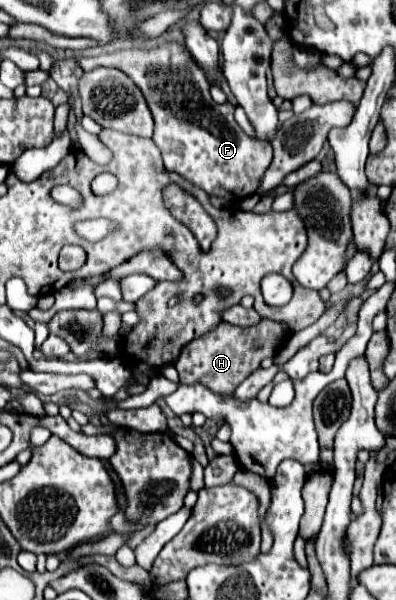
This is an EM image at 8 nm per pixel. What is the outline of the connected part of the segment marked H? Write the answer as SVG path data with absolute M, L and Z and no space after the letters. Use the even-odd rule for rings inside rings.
M265 318L265 332L247 332L245 328L233 324L219 324L213 332L195 338L185 346L175 362L181 384L203 384L205 388L229 396L253 370L259 368L263 358L273 358L283 344L291 338L291 332L281 322L271 322Z

